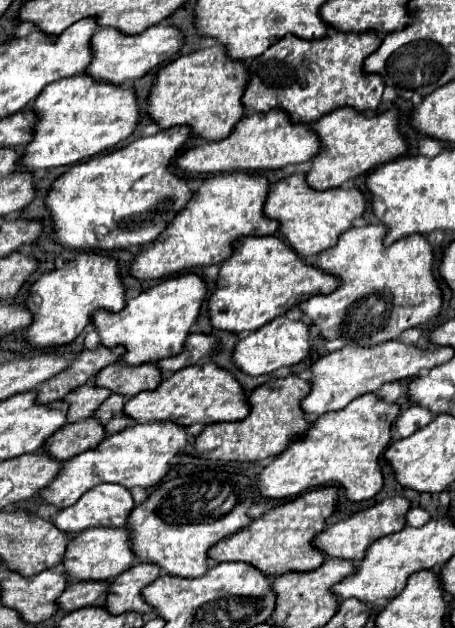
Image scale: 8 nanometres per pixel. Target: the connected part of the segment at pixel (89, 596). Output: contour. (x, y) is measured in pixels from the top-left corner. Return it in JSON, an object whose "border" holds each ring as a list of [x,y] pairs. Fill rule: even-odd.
{"border":[[[70,582],[58,604],[64,612],[74,612],[86,606],[104,606],[108,582]]]}

